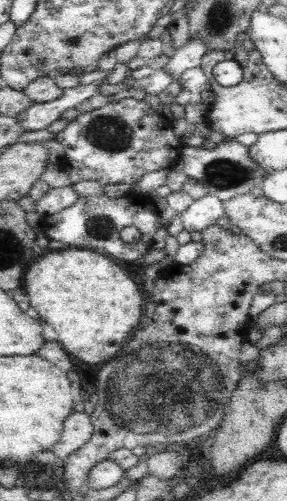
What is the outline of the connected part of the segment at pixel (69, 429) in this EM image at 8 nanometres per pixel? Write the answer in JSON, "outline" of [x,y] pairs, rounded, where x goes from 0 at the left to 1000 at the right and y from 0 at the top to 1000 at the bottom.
{"outline":[[[258,820],[223,838],[223,858],[216,858],[202,882],[153,900],[185,902],[209,916],[226,918],[254,902],[265,902],[286,886],[300,886],[321,866],[328,866],[321,832],[296,820]]]}

